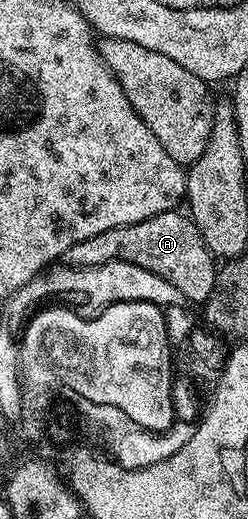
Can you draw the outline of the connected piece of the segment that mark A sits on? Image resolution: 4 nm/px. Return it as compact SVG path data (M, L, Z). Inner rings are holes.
M180 210L163 212L130 226L105 230L103 234L98 234L86 242L70 246L63 259L74 268L98 266L111 260L129 260L131 264L142 266L142 270L150 270L169 280L185 301L197 302L210 298L210 290L214 290L218 271L217 261L206 246L198 226L192 221L191 215Z

